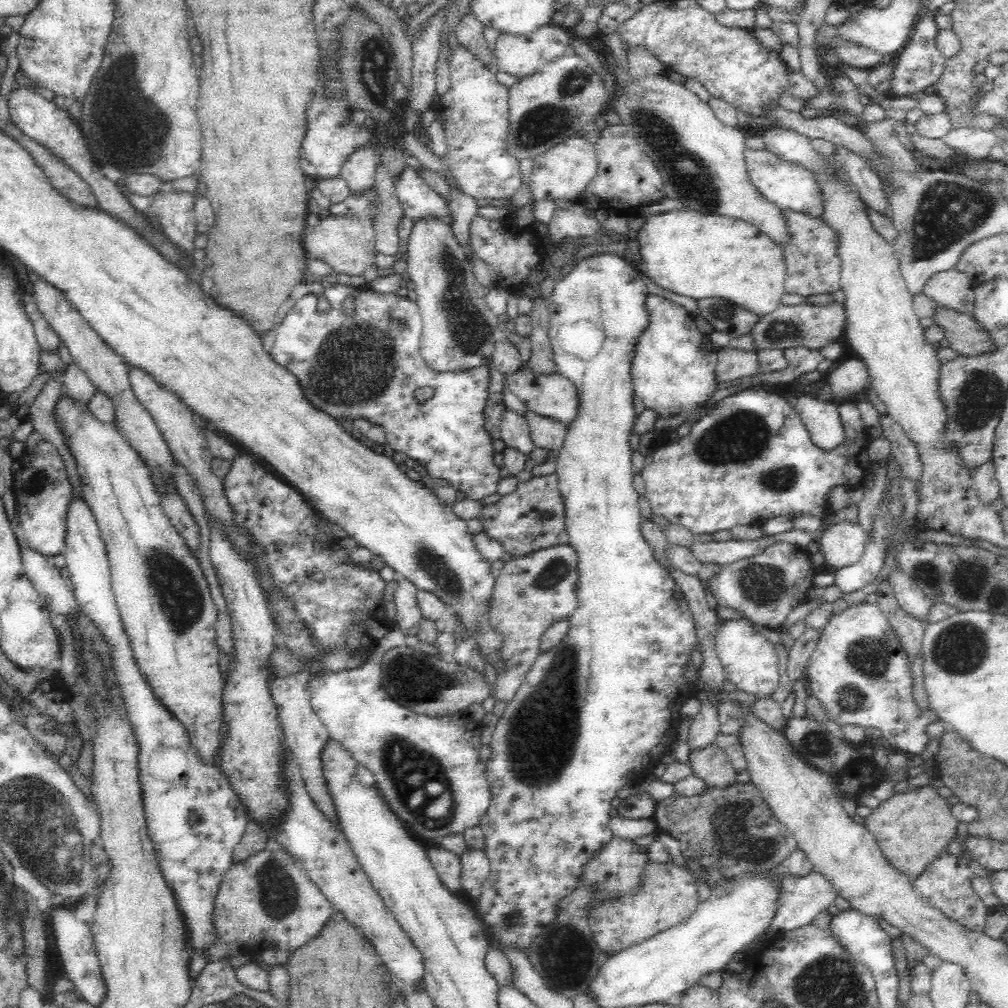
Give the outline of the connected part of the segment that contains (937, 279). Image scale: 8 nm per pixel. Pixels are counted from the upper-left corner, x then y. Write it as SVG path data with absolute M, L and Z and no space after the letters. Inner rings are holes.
M952 268L930 276L926 281L924 294L940 305L971 314L973 287L974 284L969 282L963 272Z

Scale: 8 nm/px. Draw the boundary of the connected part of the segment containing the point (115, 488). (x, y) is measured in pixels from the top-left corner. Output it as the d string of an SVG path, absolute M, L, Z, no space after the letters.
M65 394L61 395L56 409L66 423L70 450L78 466L80 488L96 515L99 532L105 542L112 595L133 664L153 698L185 728L197 759L205 766L216 766L221 746L223 689L214 630L217 607L212 600L208 580L196 559L196 550L171 522L151 471L113 425L96 420L90 411L73 406Z

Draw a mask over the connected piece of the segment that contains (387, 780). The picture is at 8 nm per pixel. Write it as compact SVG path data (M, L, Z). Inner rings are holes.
M388 623L385 637L379 638L378 644L374 647L371 657L364 665L356 669L332 672L332 674L328 674L324 676L324 678L318 678L318 680L314 680L312 684L307 684L307 693L310 694L310 701L312 701L314 711L318 713L320 719L322 719L326 727L328 727L331 739L340 743L342 747L346 748L346 750L351 753L351 756L355 758L357 762L360 762L373 772L375 782L372 786L385 800L385 803L389 804L391 811L399 819L402 818L404 824L412 826L420 836L434 840L444 836L462 835L467 828L472 828L480 824L480 821L484 818L484 814L486 814L487 808L491 803L492 793L490 792L488 782L486 782L488 778L486 778L486 772L484 772L484 770L486 770L486 768L484 768L485 762L484 760L480 760L480 724L476 726L476 722L470 720L472 717L466 712L467 709L462 709L462 712L454 712L454 714L448 713L444 716L432 716L432 718L430 718L430 716L424 716L424 713L414 712L406 708L406 706L401 705L390 697L381 679L382 655L389 648L404 645L406 636L407 630L404 629L404 627L400 627L400 623ZM435 775L440 776L438 778L440 783L436 780L431 780Z

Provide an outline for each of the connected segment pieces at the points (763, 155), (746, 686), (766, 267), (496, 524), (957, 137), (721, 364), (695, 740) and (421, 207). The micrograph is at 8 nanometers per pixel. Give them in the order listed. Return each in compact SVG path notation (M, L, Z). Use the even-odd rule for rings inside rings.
M745 147L744 152L745 171L750 184L769 202L776 205L776 208L790 208L802 211L806 216L812 218L819 215L820 193L817 190L812 173L804 165L796 161L787 161L776 156L768 149L760 150Z
M749 619L724 621L715 633L714 647L724 678L730 680L737 690L755 696L756 699L770 699L780 686L780 658L774 645Z
M678 208L656 215L646 213L644 224L631 236L636 239L640 252L640 262L635 264L636 267L656 286L676 294L690 296L696 300L708 297L725 298L762 319L778 308L785 293L785 263L782 251L767 232L750 221Z
M553 473L519 481L516 490L483 506L476 518L480 522L480 530L492 540L500 542L506 554L520 557L556 545L557 537L564 531L564 511L558 480Z
M978 126L953 128L942 139L948 145L958 149L962 155L970 157L970 159L977 159L978 157L982 159L989 158L991 148L996 144L1000 144L992 130L978 128Z
M724 347L719 350L716 382L735 382L749 376L756 366L756 353Z
M700 690L697 694L701 702L701 710L694 716L694 722L688 730L688 741L686 746L690 752L704 750L706 746L715 745L719 734L719 722L717 719L717 708L706 701L709 693Z
M409 166L394 185L406 217L414 222L433 220L450 227L454 224L448 199L436 192L436 189L430 188Z

